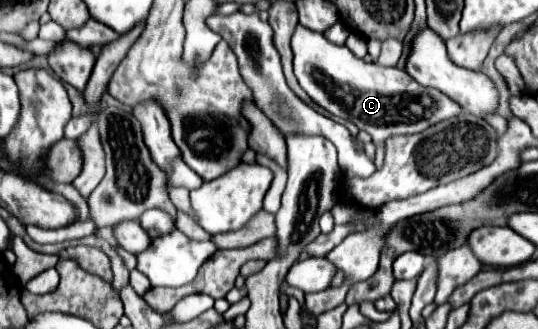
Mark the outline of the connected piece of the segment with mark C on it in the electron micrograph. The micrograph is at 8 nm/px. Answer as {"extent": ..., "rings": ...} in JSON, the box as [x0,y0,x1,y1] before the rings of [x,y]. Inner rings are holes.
{"extent":[292,28,462,142],"rings":[[[296,28],[292,36],[294,74],[306,94],[330,114],[350,120],[372,136],[372,142],[382,142],[392,134],[416,134],[430,124],[454,118],[462,112],[458,102],[452,102],[440,90],[420,86],[400,68],[384,68],[374,62],[356,58],[346,46],[328,42],[320,32]]]}

